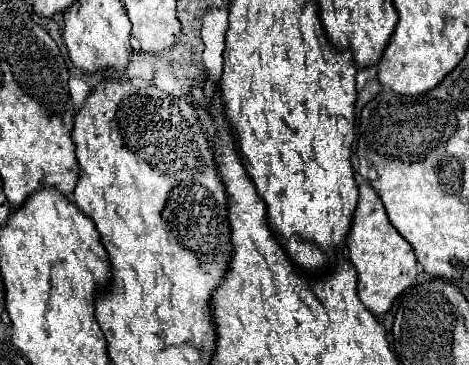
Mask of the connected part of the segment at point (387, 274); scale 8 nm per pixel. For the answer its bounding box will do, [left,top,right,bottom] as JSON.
[348,182,416,316]

